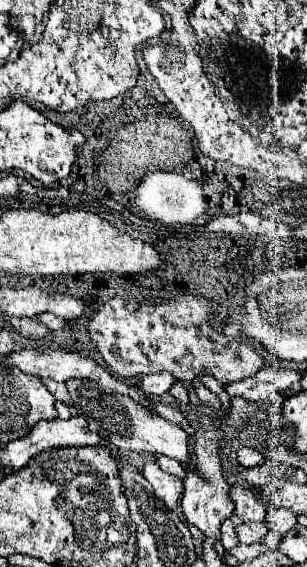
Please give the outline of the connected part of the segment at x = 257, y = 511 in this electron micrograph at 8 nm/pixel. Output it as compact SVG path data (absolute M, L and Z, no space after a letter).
M232 485L230 487L230 499L236 505L236 515L242 521L264 521L266 517L266 509L264 509L264 501L250 491L248 487L242 485Z

